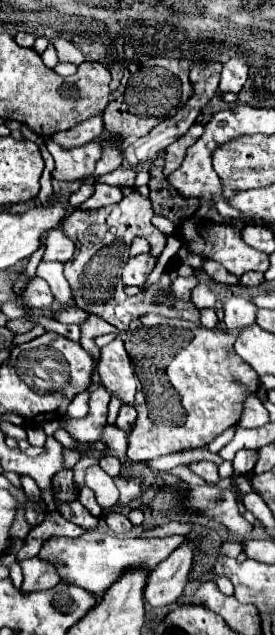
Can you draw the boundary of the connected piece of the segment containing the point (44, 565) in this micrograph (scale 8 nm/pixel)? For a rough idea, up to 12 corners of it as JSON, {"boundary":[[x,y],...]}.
{"boundary":[[22,560],[24,592],[48,590],[60,582],[50,562]]}

